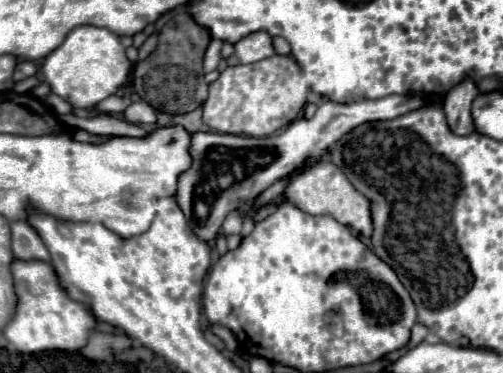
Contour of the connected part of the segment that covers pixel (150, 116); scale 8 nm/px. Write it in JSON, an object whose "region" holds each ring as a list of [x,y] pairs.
{"region":[[[139,101],[125,111],[125,119],[129,123],[157,123],[157,111],[151,105],[145,105],[145,101]]]}

